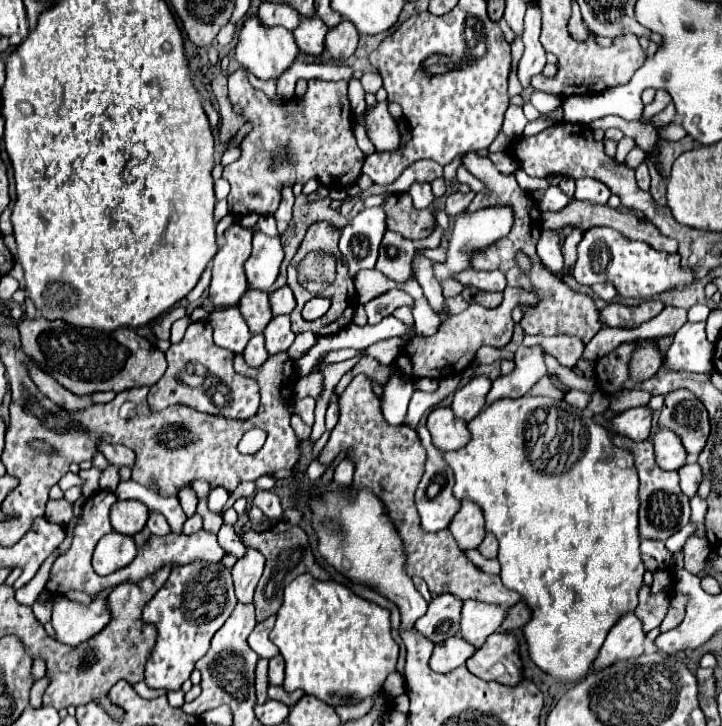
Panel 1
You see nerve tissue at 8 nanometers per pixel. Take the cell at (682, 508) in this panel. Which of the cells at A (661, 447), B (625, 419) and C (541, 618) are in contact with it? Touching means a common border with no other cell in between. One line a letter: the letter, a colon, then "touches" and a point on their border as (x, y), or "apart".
A: touches (656, 460)
B: touches (629, 437)
C: touches (638, 479)

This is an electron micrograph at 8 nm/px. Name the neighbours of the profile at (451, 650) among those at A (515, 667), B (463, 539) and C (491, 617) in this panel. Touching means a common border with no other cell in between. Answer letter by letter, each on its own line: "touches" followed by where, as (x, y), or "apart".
A: touches (469, 658)
B: apart
C: touches (468, 641)

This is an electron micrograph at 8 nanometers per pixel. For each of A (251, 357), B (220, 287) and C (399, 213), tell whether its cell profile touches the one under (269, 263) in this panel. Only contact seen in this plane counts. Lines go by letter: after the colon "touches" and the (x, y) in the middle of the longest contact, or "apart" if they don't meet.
A: apart
B: touches (247, 259)
C: apart

